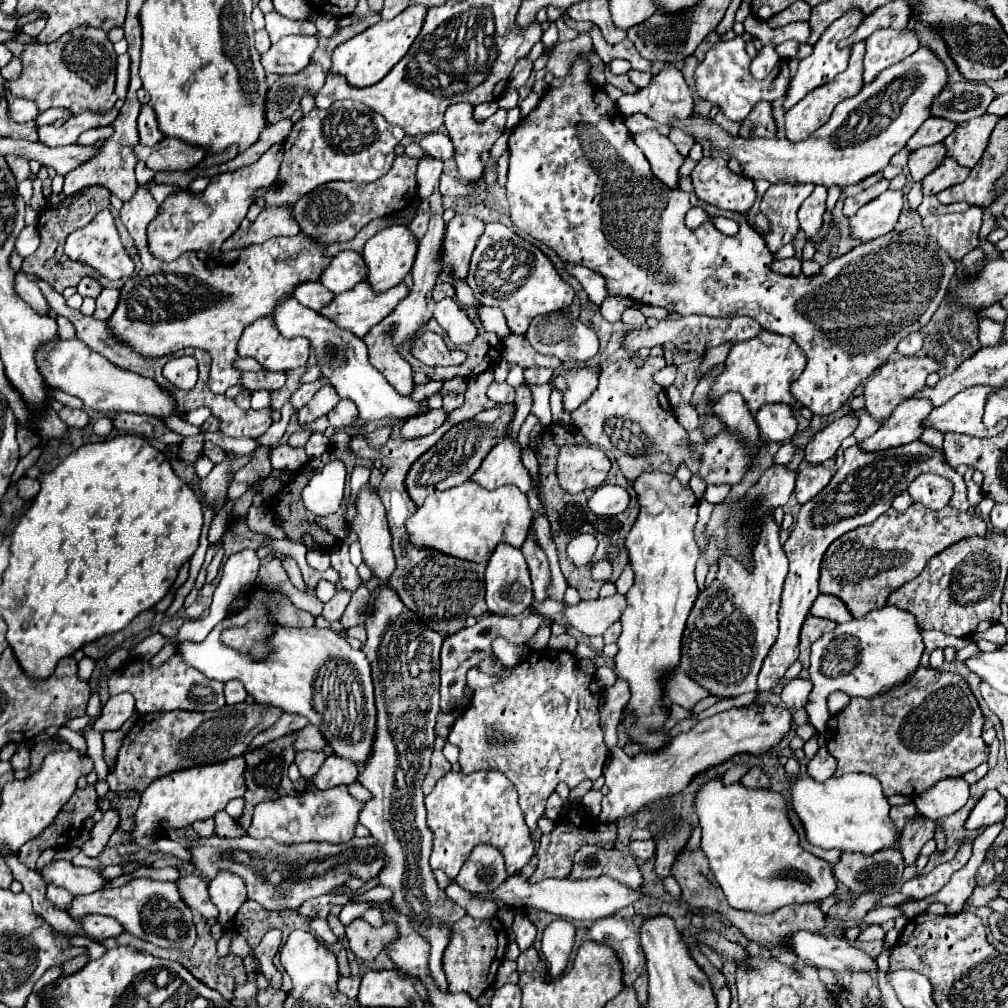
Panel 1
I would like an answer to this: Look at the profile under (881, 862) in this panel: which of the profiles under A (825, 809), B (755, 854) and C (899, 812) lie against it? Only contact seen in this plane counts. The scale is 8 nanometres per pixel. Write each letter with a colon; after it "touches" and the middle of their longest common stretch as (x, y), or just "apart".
A: touches (871, 853)
B: touches (834, 875)
C: apart

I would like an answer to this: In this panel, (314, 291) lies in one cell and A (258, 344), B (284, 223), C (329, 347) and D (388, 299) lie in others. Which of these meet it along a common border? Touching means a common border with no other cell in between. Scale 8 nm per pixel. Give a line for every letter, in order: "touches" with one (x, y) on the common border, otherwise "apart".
A: apart
B: apart
C: touches (304, 305)
D: touches (327, 303)

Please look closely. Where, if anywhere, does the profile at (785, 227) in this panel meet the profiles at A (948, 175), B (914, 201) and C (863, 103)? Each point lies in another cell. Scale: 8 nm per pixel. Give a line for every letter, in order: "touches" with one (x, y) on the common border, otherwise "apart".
A: apart
B: apart
C: touches (794, 184)

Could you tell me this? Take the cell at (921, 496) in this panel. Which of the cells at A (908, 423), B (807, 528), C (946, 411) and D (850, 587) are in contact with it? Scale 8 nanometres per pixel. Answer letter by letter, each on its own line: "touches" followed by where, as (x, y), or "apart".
A: apart
B: touches (937, 474)
C: apart
D: touches (928, 508)

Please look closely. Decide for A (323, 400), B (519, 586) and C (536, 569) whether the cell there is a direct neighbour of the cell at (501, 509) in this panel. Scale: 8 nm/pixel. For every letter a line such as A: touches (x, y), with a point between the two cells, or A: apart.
A: apart
B: touches (502, 542)
C: touches (525, 539)

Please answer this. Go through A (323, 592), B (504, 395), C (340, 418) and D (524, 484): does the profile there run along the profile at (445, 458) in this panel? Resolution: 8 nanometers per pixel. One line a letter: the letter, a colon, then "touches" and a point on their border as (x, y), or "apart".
A: apart
B: touches (505, 403)
C: apart
D: touches (485, 457)

